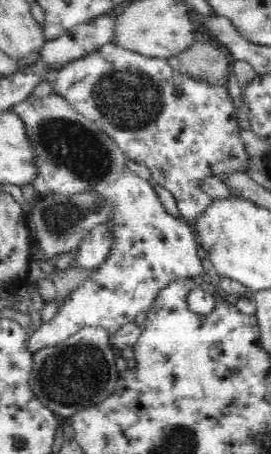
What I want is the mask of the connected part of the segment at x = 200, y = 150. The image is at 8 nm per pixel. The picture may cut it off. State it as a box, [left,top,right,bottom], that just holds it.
[46,43,250,223]

